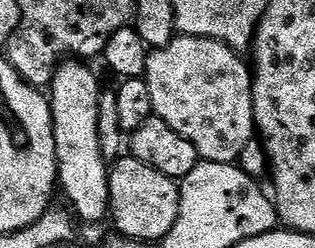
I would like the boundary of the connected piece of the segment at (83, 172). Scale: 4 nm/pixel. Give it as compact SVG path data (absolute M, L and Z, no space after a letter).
M67 60L58 67L56 73L53 74L53 81L51 83L51 91L48 95L49 107L53 113L53 135L55 136L55 156L57 157L57 181L59 183L60 193L65 193L65 198L70 202L68 205L71 207L72 213L76 215L78 219L81 218L85 222L101 222L106 221L109 214L109 166L107 165L107 159L103 156L103 152L99 148L99 104L101 103L101 96L103 93L103 86L97 83L97 78L93 75L92 65L86 64L81 60Z

